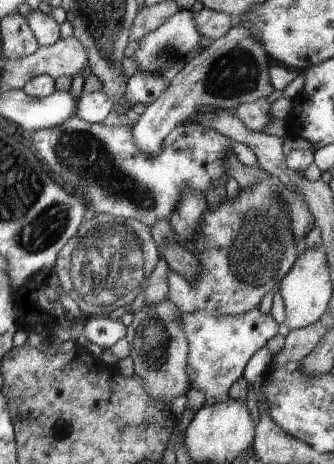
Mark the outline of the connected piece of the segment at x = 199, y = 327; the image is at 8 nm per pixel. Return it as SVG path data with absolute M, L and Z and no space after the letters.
M258 306L243 315L213 315L203 310L182 313L182 323L190 341L189 377L193 388L204 393L205 405L229 399L228 389L243 378L250 357L279 333L280 325Z

